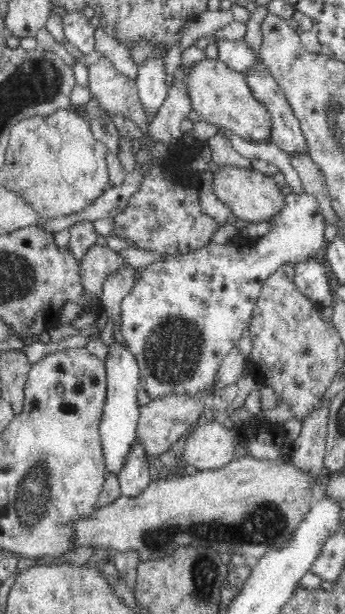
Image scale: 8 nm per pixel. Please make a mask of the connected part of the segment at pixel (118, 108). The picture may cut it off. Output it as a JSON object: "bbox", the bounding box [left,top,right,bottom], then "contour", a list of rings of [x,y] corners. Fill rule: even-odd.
{"bbox":[87,56,149,133],"contour":[[[104,56],[87,66],[89,91],[110,115],[122,115],[149,133],[149,120],[143,110],[135,80],[122,75]]]}

